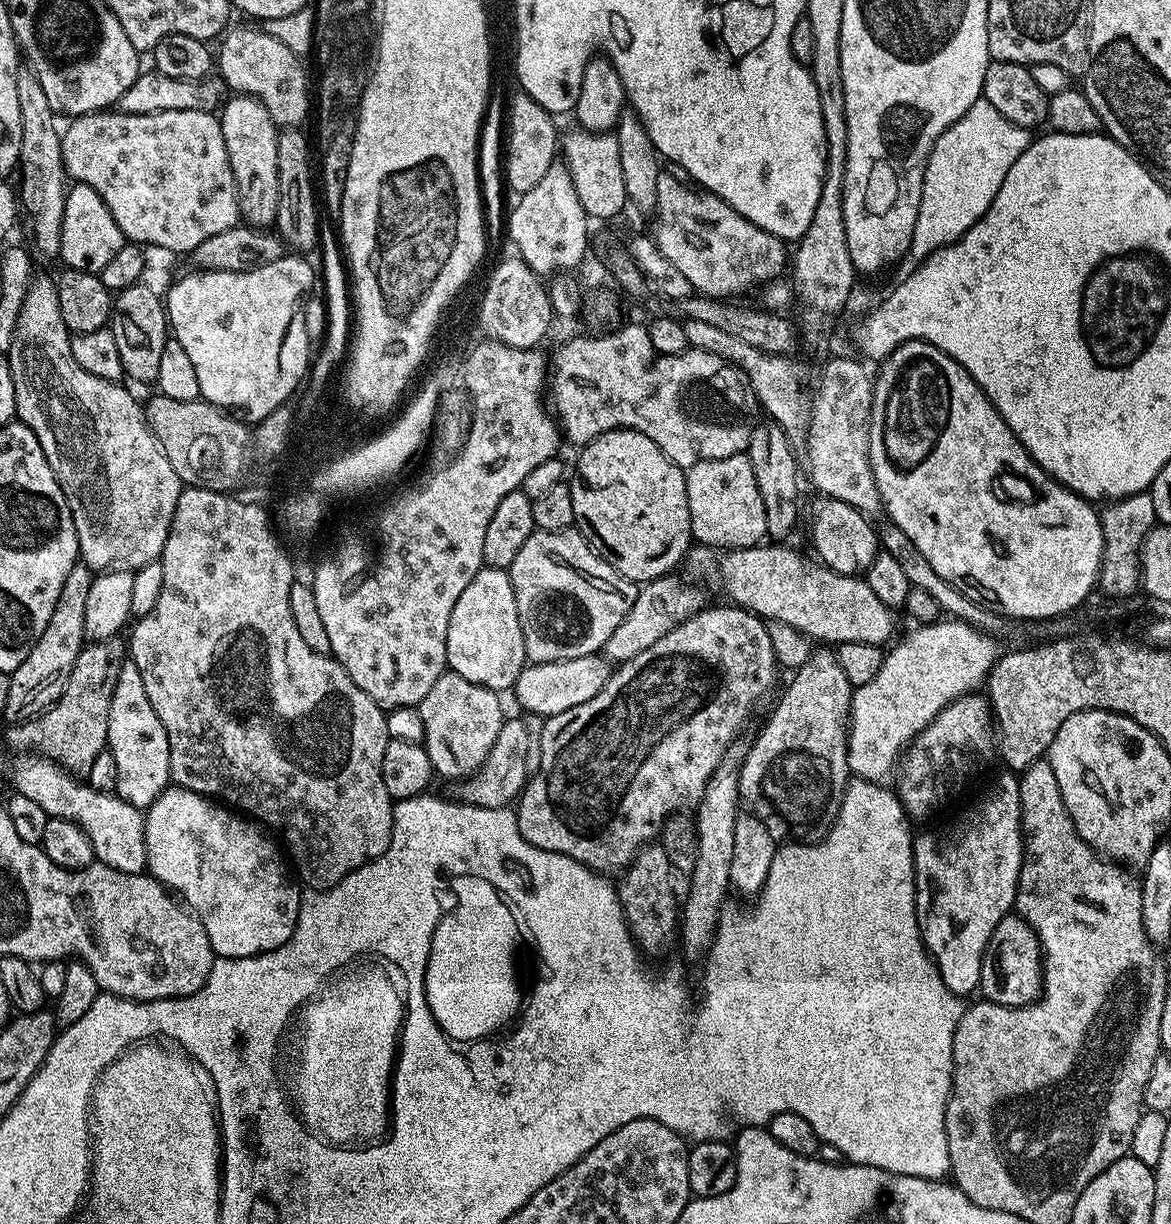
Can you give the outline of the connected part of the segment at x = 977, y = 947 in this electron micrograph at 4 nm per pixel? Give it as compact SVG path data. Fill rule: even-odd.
M1004 770L1004 773L945 832L924 832L921 836L919 833L912 842L912 857L916 867L916 922L920 926L920 936L924 940L929 956L936 961L936 969L942 974L942 982L946 982L946 986L954 995L961 998L967 997L967 992L975 993L980 987L982 958L990 942L990 934L994 934L994 926L998 926L998 922L1002 922L1002 918L1013 911L1016 903L1016 883L1020 877L1020 863L1024 857L1024 837L1020 827L1019 775L1015 771Z

